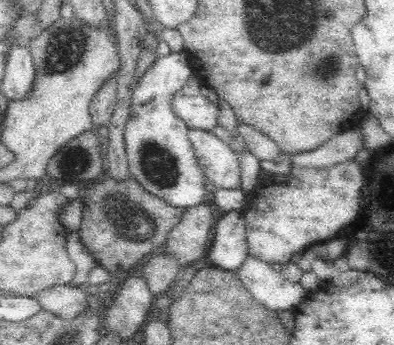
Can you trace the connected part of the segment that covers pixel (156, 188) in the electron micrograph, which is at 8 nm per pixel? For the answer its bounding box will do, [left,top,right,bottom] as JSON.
[124,52,208,210]

